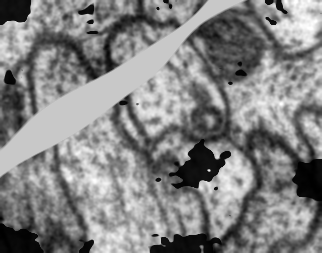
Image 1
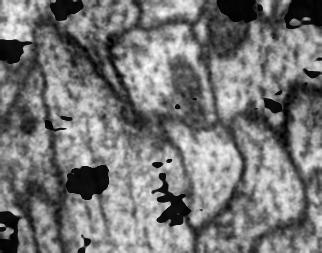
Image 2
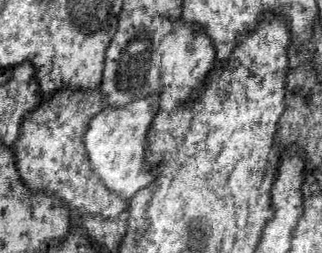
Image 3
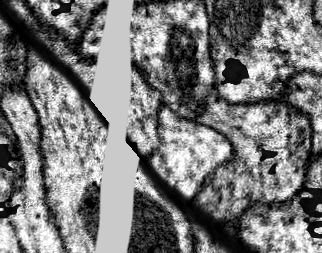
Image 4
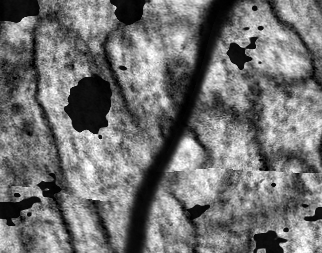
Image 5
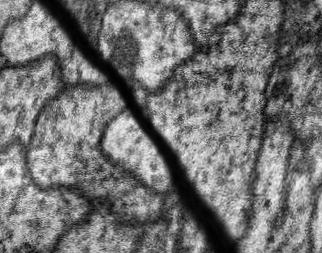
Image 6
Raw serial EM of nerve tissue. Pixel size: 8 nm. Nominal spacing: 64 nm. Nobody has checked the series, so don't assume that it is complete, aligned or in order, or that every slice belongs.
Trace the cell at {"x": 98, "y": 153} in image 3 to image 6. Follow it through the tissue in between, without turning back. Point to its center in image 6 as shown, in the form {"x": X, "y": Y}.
{"x": 140, "y": 139}

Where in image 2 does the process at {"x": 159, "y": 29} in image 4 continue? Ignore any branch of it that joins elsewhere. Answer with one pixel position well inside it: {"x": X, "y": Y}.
{"x": 160, "y": 71}

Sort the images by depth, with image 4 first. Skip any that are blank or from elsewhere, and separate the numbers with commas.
4, 6, 3, 5, 2, 1

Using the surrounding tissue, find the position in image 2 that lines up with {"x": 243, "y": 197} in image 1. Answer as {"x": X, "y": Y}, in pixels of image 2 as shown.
{"x": 234, "y": 190}

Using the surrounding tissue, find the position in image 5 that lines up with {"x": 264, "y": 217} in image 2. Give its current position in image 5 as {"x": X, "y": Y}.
{"x": 261, "y": 207}

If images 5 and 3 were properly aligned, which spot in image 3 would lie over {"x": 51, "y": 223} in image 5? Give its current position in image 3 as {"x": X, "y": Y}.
{"x": 305, "y": 232}

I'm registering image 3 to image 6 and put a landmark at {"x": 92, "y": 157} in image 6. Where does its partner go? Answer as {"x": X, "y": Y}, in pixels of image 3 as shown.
{"x": 77, "y": 149}

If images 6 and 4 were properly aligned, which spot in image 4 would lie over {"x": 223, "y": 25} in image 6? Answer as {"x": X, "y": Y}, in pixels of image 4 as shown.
{"x": 50, "y": 34}

